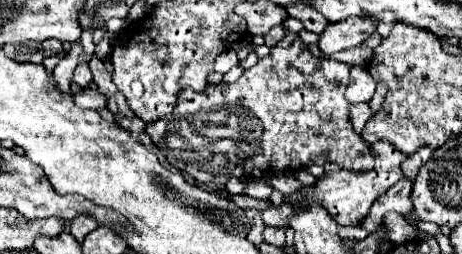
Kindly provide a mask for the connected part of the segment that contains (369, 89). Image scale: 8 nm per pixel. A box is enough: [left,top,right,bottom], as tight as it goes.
[345,66,375,104]

